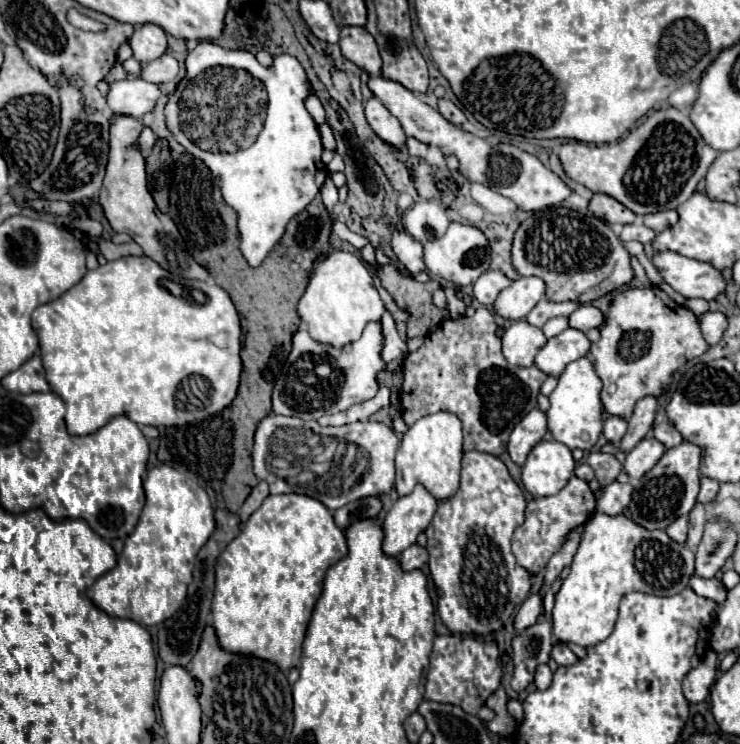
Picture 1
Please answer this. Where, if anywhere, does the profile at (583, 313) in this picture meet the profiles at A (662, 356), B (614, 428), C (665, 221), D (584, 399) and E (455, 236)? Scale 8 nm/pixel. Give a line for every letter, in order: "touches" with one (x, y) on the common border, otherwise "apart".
A: touches (603, 322)
B: apart
C: apart
D: apart
E: apart

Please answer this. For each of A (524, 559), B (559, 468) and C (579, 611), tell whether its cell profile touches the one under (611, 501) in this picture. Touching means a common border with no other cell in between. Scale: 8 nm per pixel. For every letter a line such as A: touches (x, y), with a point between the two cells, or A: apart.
A: touches (595, 503)
B: apart
C: touches (608, 514)

